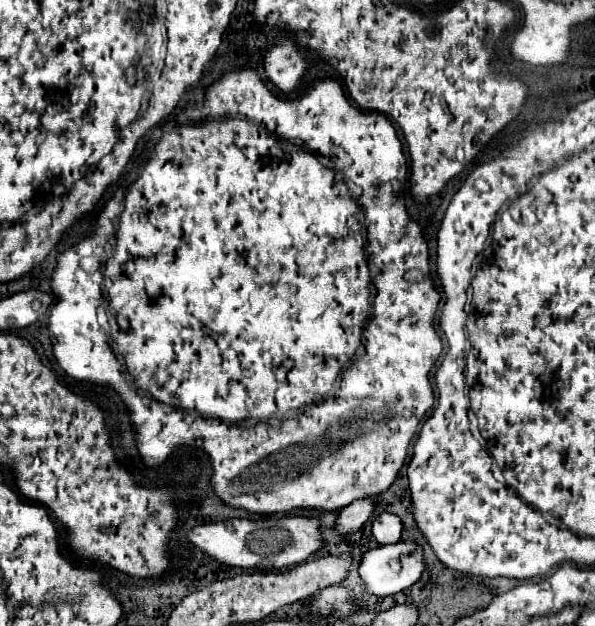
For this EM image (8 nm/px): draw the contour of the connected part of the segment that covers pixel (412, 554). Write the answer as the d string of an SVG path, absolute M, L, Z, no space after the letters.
M411 541L403 543L393 543L393 545L381 545L377 549L369 549L363 553L357 573L363 581L363 587L369 595L375 597L385 597L385 595L393 595L399 593L407 587L411 587L415 581L419 581L421 573L423 573L425 561L423 561L423 549Z

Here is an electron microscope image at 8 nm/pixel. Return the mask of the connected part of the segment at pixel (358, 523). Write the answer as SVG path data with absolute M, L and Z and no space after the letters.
M373 499L353 501L351 505L347 505L345 509L339 511L337 521L335 521L335 531L339 535L351 535L351 533L359 531L363 527L363 523L371 517L373 509L375 509Z

